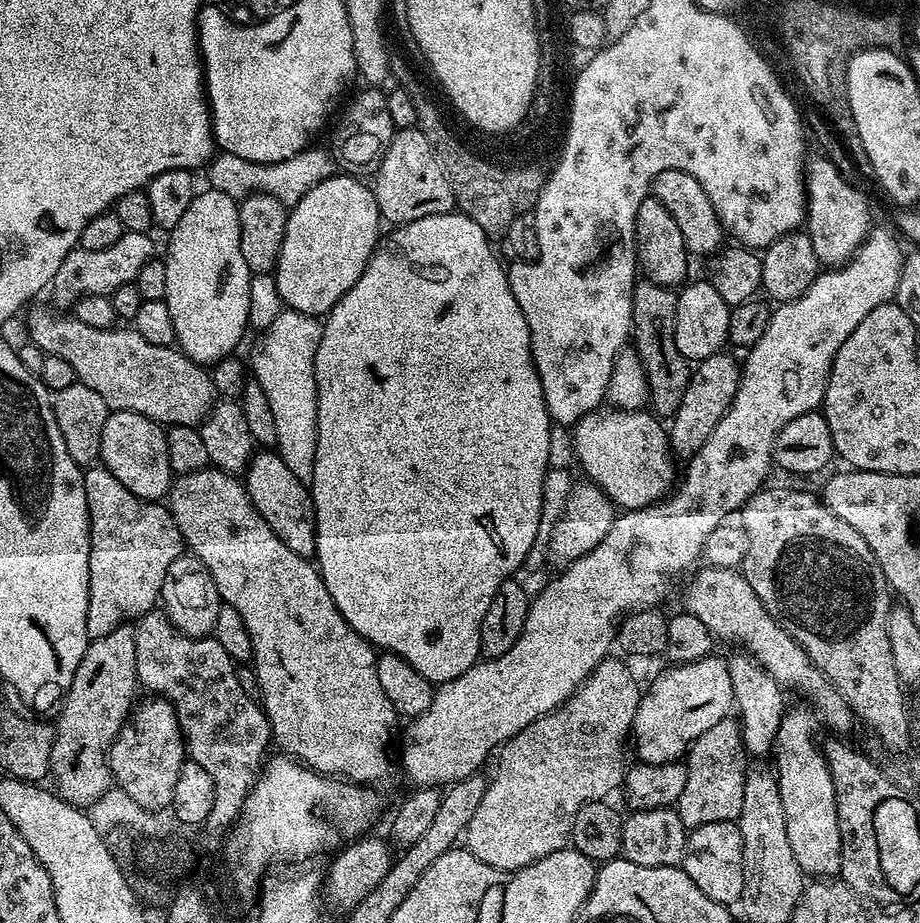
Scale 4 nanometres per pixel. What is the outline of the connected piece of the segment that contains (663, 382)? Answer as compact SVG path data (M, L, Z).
M647 278L641 279L632 292L630 344L645 368L651 411L660 418L670 418L676 413L693 373L690 361L678 350L678 342L674 342L676 298L677 293L671 287Z

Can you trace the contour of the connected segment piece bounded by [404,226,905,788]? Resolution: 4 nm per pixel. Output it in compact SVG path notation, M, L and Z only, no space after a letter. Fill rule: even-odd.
M873 227L860 251L847 264L821 271L806 294L780 304L777 312L775 309L769 315L766 334L747 349L745 356L748 357L742 360L740 385L732 404L718 426L714 426L714 434L710 434L710 438L706 438L703 446L687 461L688 469L682 472L671 495L646 508L621 511L602 542L584 557L569 563L563 569L565 572L554 577L541 590L540 597L531 601L526 626L518 642L514 642L506 654L496 660L473 664L466 674L439 685L433 691L430 706L409 723L412 725L404 736L404 762L413 785L426 788L451 786L462 778L477 775L492 748L494 752L526 730L526 726L565 704L587 676L602 661L609 659L611 652L608 651L614 648L621 618L660 606L672 588L672 580L668 576L691 573L701 563L708 536L731 517L728 516L731 512L732 515L739 513L745 502L761 491L768 471L773 471L776 435L794 418L817 411L823 405L828 371L842 342L854 334L854 326L858 326L870 310L889 303L895 297L904 258L899 242L886 229Z

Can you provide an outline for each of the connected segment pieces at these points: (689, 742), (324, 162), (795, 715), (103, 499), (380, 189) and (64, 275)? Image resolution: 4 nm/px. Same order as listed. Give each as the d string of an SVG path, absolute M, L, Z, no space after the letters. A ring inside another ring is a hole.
M713 654L702 658L696 663L690 664L678 664L672 667L669 667L669 672L664 672L656 681L653 682L649 688L646 688L646 691L640 697L640 705L638 710L634 714L634 722L632 723L631 735L636 736L636 752L641 761L646 764L675 764L681 759L691 749L692 745L696 743L696 739L702 734L706 734L706 730L710 730L710 726L718 726L718 722L722 722L729 715L728 707L733 707L734 697L732 695L732 682L730 680L730 670L728 669L727 659L721 658L719 660L719 655Z
M312 146L294 158L286 158L282 162L273 164L252 164L249 160L243 160L229 152L220 152L213 155L207 165L206 173L208 172L209 180L207 183L218 191L237 198L250 196L254 192L265 192L278 198L285 206L291 206L299 202L314 186L318 186L318 182L333 175L333 157L325 152L319 152L316 146Z
M789 707L784 713L774 745L774 771L780 782L790 850L794 850L798 866L809 877L832 878L840 871L840 823L836 813L836 787L828 769L825 749L820 749L816 741L817 713L804 708Z
M102 466L85 467L83 474L90 525L86 630L89 641L93 641L157 607L166 574L186 545L163 503L130 494Z
M417 127L397 130L375 168L376 201L380 207L381 217L387 223L389 220L389 225L409 224L418 218L446 214L456 208L456 199L448 184L444 166L440 164L431 142Z
M125 232L114 246L106 246L106 250L82 250L79 246L73 248L70 254L58 266L58 274L52 280L50 292L56 295L60 304L75 305L81 296L111 297L118 286L126 286L135 281L138 270L146 266L146 262L153 259L153 237L146 232Z

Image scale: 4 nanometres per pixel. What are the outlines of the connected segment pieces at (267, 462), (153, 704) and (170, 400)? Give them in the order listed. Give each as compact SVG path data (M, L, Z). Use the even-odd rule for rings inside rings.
M260 450L249 460L242 483L248 489L250 502L262 514L266 526L278 534L278 538L290 550L300 556L311 557L316 550L316 512L312 509L312 494L309 485L294 478L293 472L282 462L280 453L275 450Z
M163 698L148 699L152 700L141 699L133 707L130 719L108 752L108 765L112 767L115 787L124 790L141 808L159 813L174 798L174 782L178 782L178 770L182 770L186 759L186 745L175 708Z
M35 308L31 309L33 312L28 316L27 339L37 344L47 355L66 358L66 362L70 362L74 370L77 381L90 386L90 390L95 390L102 397L102 402L106 402L109 410L142 414L161 426L196 428L203 424L205 418L212 412L212 405L217 403L218 397L211 375L201 365L195 364L189 356L184 355L179 347L154 346L146 342L142 334L128 326L95 328L78 322L72 314L59 316L48 308Z

